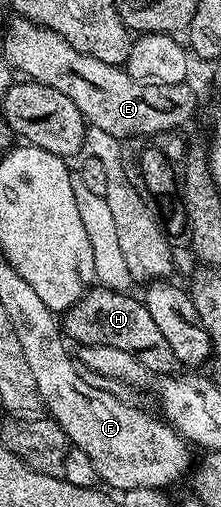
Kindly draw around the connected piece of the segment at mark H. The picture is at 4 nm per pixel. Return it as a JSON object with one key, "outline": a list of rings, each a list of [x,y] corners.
{"outline":[[[101,285],[87,288],[81,298],[63,314],[63,334],[70,341],[76,341],[75,344],[79,346],[111,345],[126,353],[132,353],[145,372],[148,370],[158,373],[157,375],[173,374],[179,366],[175,353],[161,336],[145,302],[132,296],[133,294],[110,290]]]}

